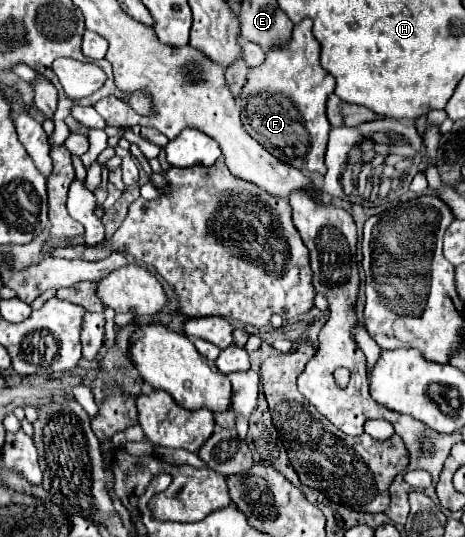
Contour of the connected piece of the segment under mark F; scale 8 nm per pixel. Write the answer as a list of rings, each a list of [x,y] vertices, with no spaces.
[[[309,18],[299,22],[293,28],[293,38],[285,48],[269,50],[265,62],[249,70],[247,86],[243,86],[241,90],[241,122],[247,134],[255,138],[261,146],[265,146],[265,150],[275,154],[275,158],[279,158],[281,162],[287,162],[305,172],[325,174],[327,168],[325,168],[323,158],[325,158],[327,138],[331,130],[331,124],[325,114],[325,106],[327,106],[329,94],[335,90],[335,78],[327,70],[321,68],[321,62],[319,62],[321,44],[313,36],[311,26],[313,22]]]

